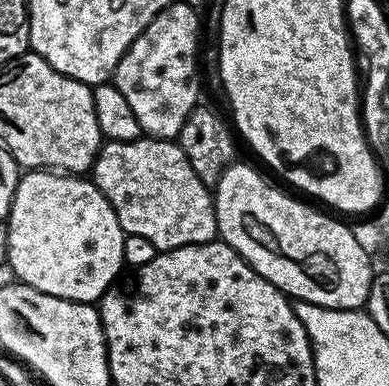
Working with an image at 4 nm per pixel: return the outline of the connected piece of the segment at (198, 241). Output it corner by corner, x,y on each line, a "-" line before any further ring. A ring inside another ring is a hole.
141,139
138,141
109,141
101,144
100,153
96,156
96,162
91,167
90,177
91,180
95,181
96,186
100,188
102,195
110,203
110,207
114,207
114,211
118,215
118,223
124,228
125,234
142,235
142,239
147,239
149,243
154,243
157,251
177,249
178,247
186,247
187,245
201,245
207,241
217,240
216,203
213,194
210,192
209,186
204,185
202,179
198,179
198,175
194,175
194,167
190,167
186,155
181,151
179,144
175,140

